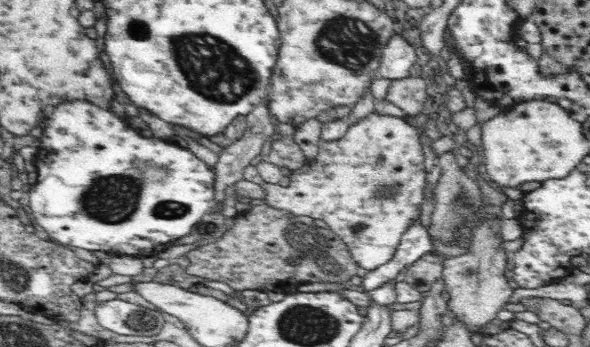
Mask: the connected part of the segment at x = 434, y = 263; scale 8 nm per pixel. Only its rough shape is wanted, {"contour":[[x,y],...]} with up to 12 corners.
{"contour":[[425,253],[403,269],[421,293],[442,277],[443,256]]}

